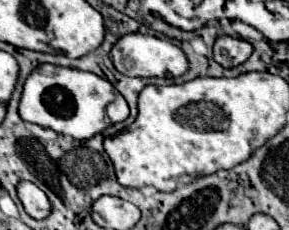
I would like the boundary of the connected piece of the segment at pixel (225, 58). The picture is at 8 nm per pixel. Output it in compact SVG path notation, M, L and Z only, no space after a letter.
M219 37L213 45L213 55L215 61L227 69L241 65L243 61L249 59L249 55L253 53L251 43L247 43L245 39L239 37Z

